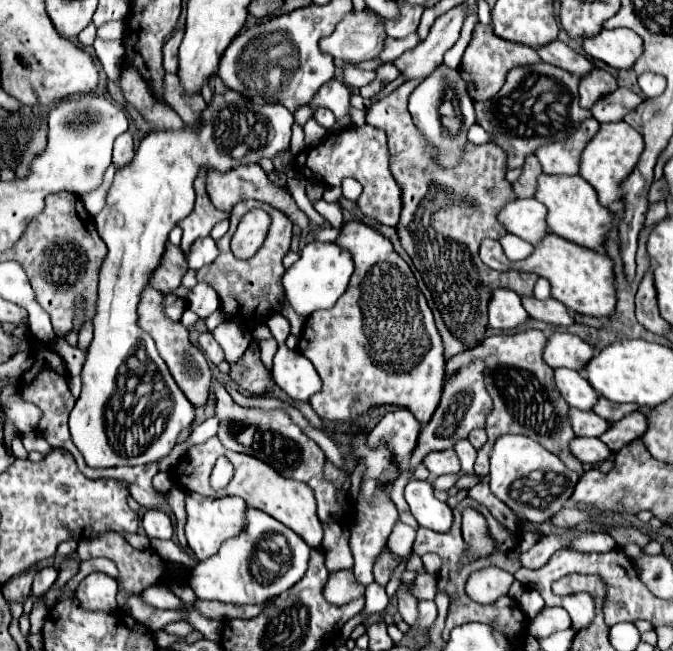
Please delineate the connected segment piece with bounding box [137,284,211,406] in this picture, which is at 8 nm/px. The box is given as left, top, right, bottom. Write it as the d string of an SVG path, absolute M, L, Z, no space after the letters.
M145 286L145 290L141 292L141 302L139 302L139 328L143 332L147 332L159 350L159 356L165 360L165 364L169 366L173 378L177 380L179 388L183 390L183 394L189 398L189 402L193 406L203 406L207 402L209 396L209 388L211 388L211 372L209 372L209 364L203 356L203 352L199 352L191 342L189 342L189 332L185 326L181 326L181 322L171 322L169 318L165 318L163 310L159 310L159 302L163 302L163 294L157 292L153 286Z

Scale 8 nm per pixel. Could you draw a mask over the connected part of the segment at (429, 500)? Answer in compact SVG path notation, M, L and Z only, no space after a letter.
M411 480L405 488L405 500L419 526L425 526L435 532L447 532L451 528L451 508L435 498L431 482Z

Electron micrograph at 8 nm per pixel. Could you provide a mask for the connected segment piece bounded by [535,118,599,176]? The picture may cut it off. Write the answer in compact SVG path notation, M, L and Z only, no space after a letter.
M587 118L579 124L577 132L573 136L567 136L565 140L551 142L545 146L539 146L535 150L535 156L539 158L539 164L545 174L577 174L579 172L579 154L587 146L587 142L595 136L599 130L599 122L595 118Z

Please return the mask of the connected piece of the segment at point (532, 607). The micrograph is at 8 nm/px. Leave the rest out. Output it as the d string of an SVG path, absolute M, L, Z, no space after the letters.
M525 590L525 594L519 598L519 606L521 606L521 610L523 610L523 614L529 618L529 620L533 620L541 610L543 610L543 598L541 598L541 594L539 592L535 592L535 590Z

